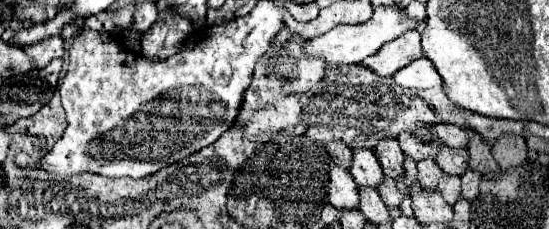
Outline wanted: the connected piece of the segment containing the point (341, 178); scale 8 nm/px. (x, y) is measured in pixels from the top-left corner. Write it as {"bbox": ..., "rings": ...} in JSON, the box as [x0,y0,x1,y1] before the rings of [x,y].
{"bbox":[329,164,359,210],"rings":[[[335,164],[329,174],[329,204],[337,210],[357,210],[359,190],[355,188],[355,182],[351,182],[351,174]]]}

